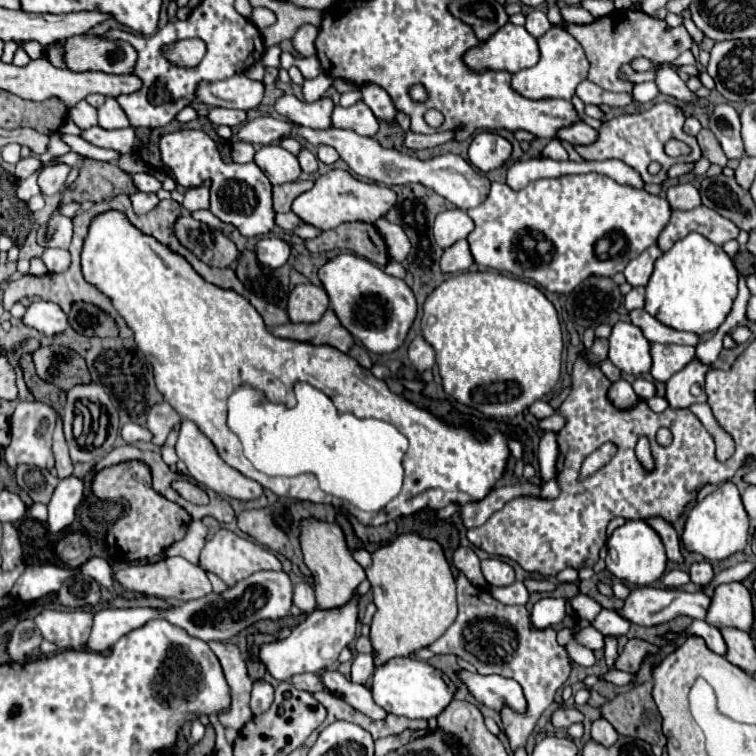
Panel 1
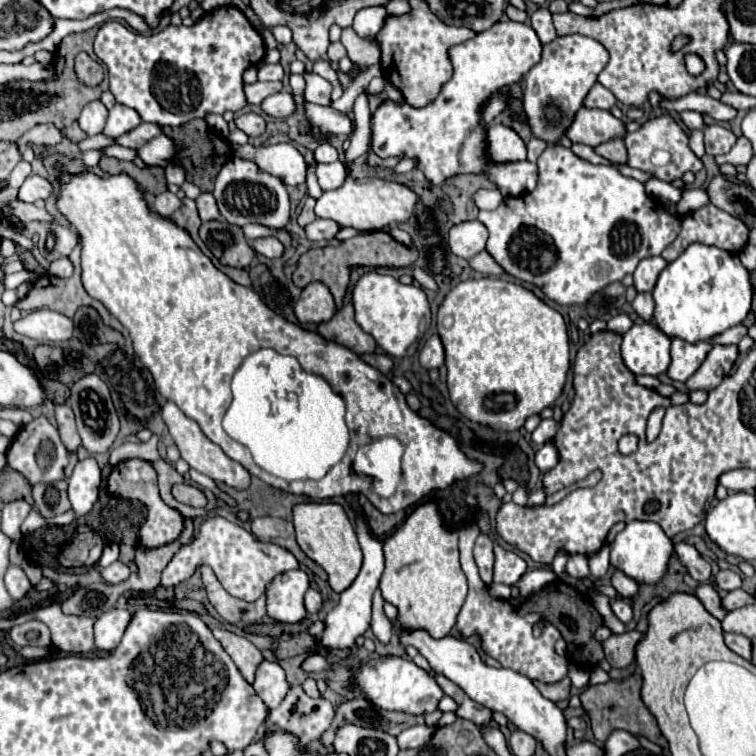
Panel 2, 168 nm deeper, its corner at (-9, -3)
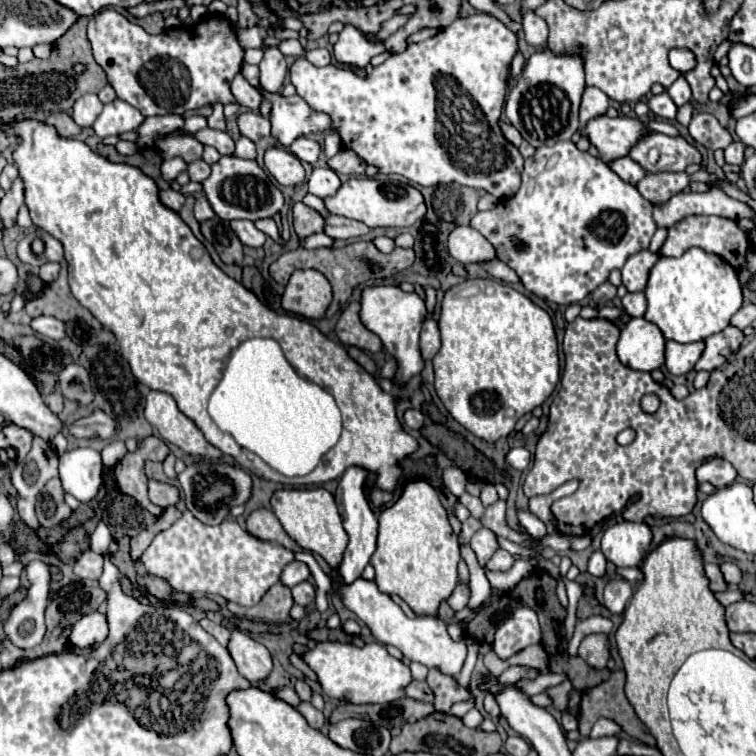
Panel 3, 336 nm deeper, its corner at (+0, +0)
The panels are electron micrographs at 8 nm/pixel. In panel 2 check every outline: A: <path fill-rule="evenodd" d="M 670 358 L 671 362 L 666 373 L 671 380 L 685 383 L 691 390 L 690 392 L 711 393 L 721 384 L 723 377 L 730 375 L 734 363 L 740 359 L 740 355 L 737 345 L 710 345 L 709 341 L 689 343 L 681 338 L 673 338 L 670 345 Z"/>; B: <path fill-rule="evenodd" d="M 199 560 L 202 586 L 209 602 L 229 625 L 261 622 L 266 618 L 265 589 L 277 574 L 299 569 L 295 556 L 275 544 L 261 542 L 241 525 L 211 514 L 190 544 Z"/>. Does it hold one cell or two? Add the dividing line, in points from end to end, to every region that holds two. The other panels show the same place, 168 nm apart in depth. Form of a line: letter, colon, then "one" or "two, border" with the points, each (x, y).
A: two, border (712, 345), (698, 368), (683, 382)
B: two, border (200, 565), (206, 564), (217, 580), (235, 597), (247, 601), (263, 597)

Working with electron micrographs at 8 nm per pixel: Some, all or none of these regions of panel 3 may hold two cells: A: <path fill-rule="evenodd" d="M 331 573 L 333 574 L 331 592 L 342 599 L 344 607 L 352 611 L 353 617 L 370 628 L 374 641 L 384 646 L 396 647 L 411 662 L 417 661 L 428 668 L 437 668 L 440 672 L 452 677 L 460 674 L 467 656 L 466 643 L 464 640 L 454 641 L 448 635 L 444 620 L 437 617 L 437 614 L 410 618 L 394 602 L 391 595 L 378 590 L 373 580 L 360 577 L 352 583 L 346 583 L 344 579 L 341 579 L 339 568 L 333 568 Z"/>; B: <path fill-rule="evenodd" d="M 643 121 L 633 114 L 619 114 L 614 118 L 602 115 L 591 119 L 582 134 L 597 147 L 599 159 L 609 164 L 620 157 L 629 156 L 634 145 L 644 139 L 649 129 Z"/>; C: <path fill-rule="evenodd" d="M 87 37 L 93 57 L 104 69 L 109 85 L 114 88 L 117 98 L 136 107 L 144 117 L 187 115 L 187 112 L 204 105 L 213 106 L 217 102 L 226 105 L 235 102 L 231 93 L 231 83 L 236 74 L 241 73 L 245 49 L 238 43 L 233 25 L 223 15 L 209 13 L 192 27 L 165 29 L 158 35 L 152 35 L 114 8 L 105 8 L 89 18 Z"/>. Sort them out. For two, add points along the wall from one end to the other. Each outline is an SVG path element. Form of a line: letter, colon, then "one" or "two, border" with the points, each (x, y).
A: one
B: one
C: one

